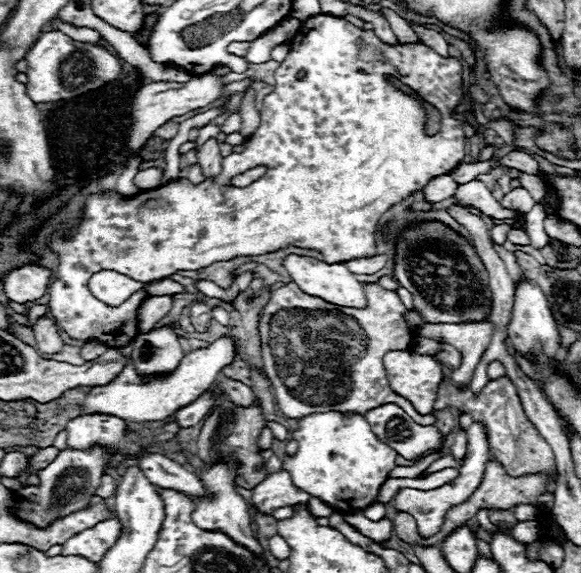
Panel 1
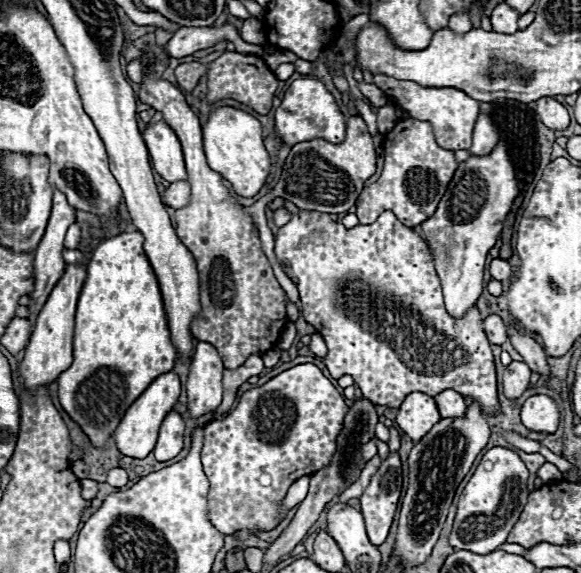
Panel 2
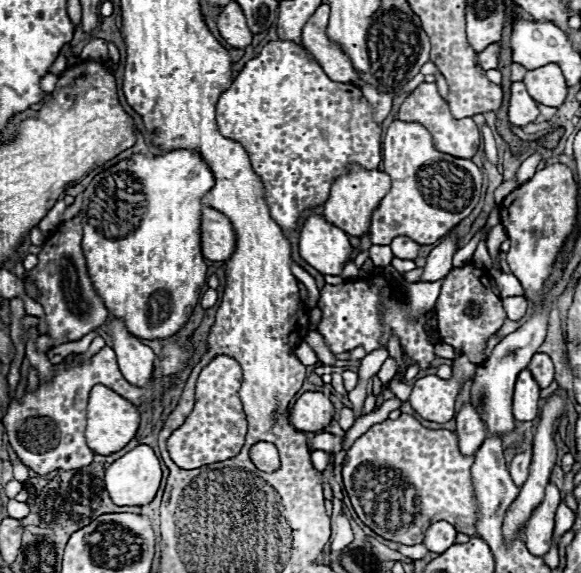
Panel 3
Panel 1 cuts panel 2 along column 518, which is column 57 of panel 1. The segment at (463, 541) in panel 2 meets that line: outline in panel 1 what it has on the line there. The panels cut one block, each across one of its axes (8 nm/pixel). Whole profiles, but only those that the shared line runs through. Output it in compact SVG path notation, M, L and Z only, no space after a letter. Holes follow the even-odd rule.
M94 448L88 452L82 450L62 450L58 454L58 458L42 468L38 472L40 478L40 486L28 486L16 492L16 500L20 506L20 516L24 520L34 520L34 524L42 526L42 524L50 524L50 520L54 520L54 516L66 516L66 512L74 512L78 508L86 506L86 500L96 494L96 488L100 486L100 478L102 478L102 470L108 466L110 462L110 454L106 454L102 448Z

